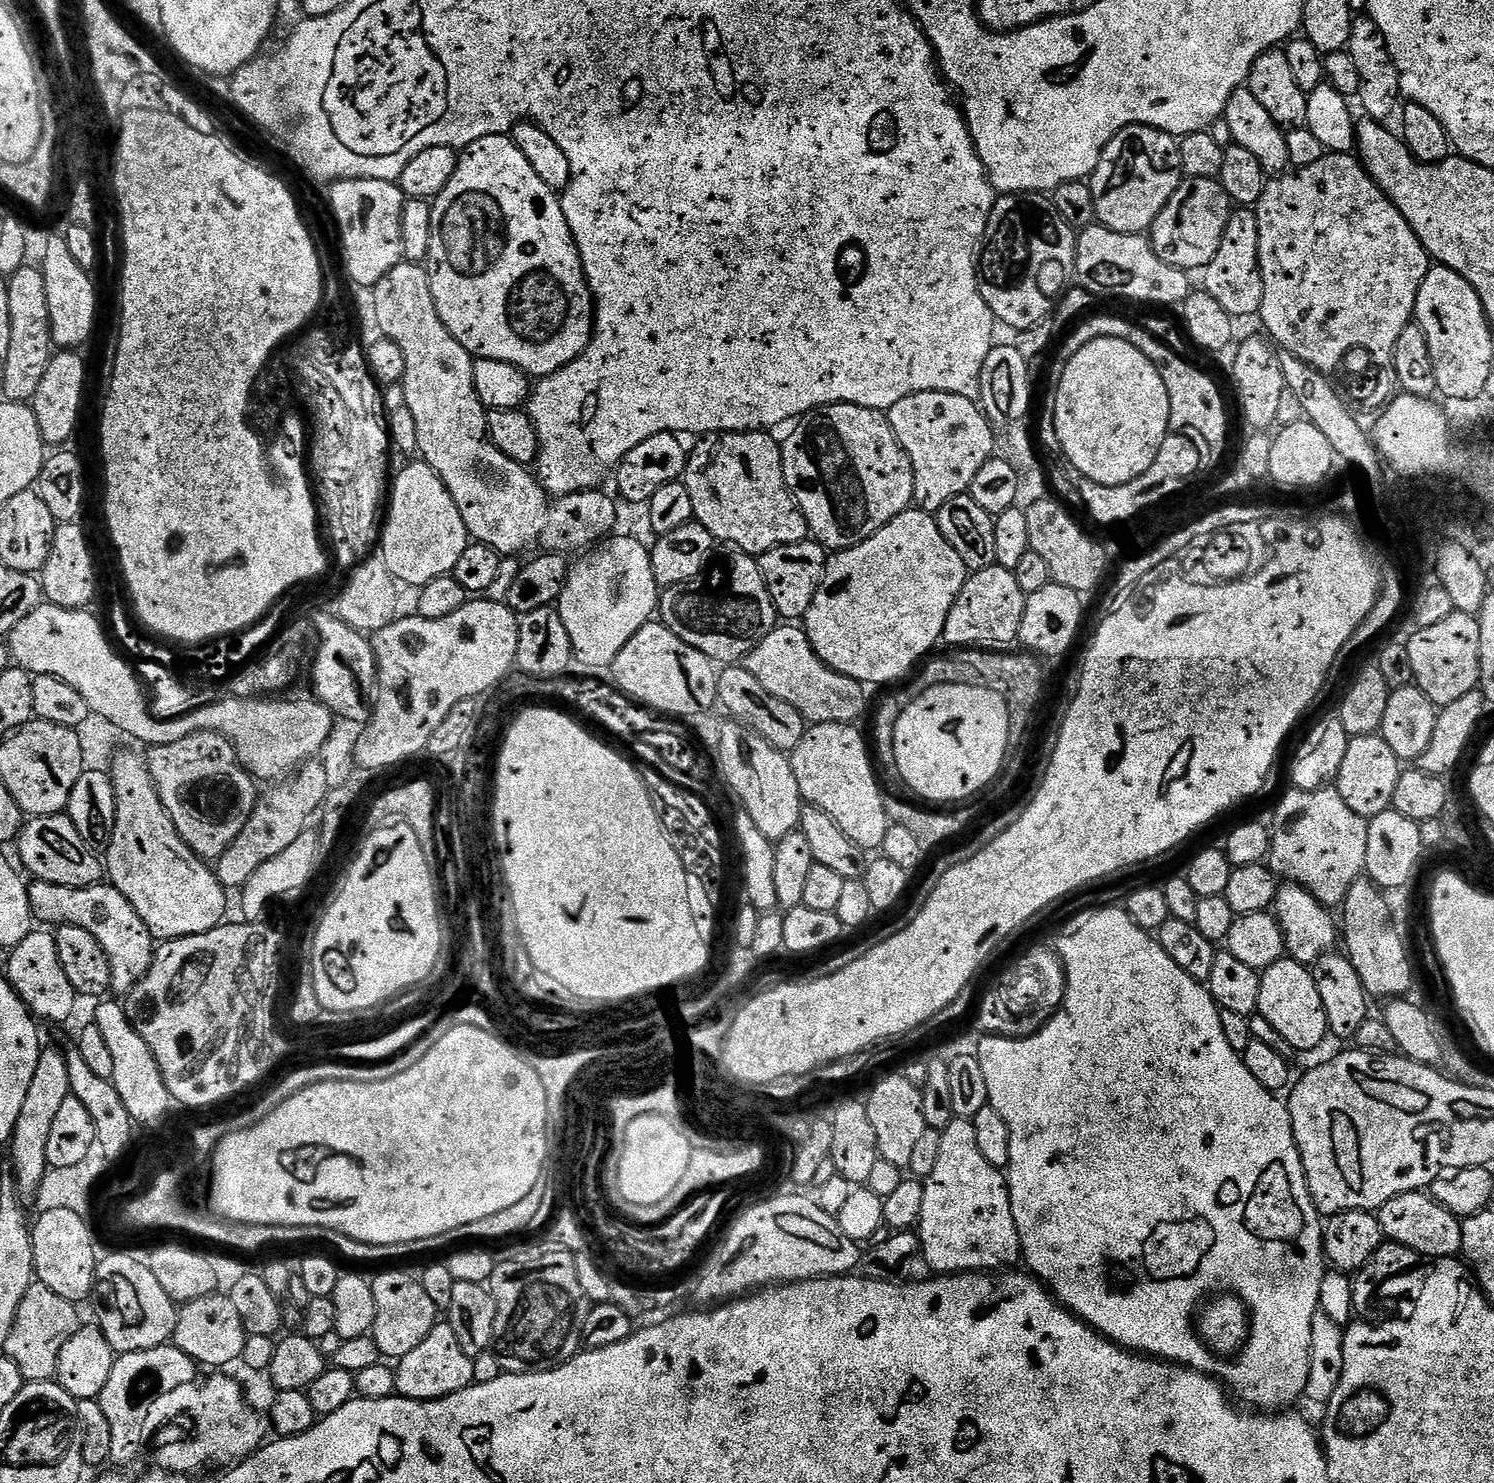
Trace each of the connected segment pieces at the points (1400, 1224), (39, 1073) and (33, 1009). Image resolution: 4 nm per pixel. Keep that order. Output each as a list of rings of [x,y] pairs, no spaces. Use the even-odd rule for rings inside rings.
[[[1427,1191],[1407,1192],[1390,1198],[1378,1210],[1385,1241],[1408,1246],[1421,1258],[1429,1261],[1446,1260],[1461,1255],[1464,1243],[1464,1226],[1461,1217],[1443,1208]]]
[[[45,1047],[38,1058],[38,1067],[34,1069],[34,1078],[30,1082],[30,1091],[26,1093],[26,1103],[22,1105],[22,1114],[16,1123],[16,1129],[10,1141],[12,1160],[16,1163],[14,1179],[21,1193],[35,1194],[39,1190],[45,1172],[50,1168],[46,1158],[50,1128],[61,1109],[62,1102],[72,1095],[70,1075],[67,1070],[67,1058],[63,1051]]]
[[[48,930],[40,931],[44,932],[29,932],[26,938],[22,938],[22,942],[18,942],[15,948],[7,953],[6,979],[37,1021],[49,1020],[52,1024],[64,1024],[75,1014],[78,997],[74,986],[70,986],[66,978],[66,970],[62,970],[55,935]]]

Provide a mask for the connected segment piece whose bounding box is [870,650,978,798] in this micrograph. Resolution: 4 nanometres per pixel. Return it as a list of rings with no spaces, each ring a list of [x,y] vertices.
[[[952,650],[949,652],[951,652],[949,656],[933,655],[931,659],[919,669],[919,672],[921,672],[920,677],[916,680],[917,685],[905,683],[903,686],[900,686],[905,686],[905,688],[897,687],[895,690],[892,690],[897,690],[897,692],[890,693],[876,708],[876,717],[872,720],[872,736],[870,732],[870,740],[874,745],[875,763],[880,767],[878,772],[879,779],[882,781],[883,787],[886,789],[889,797],[900,798],[903,797],[906,792],[904,782],[898,774],[898,766],[894,758],[894,726],[898,726],[898,718],[902,718],[902,710],[906,710],[906,706],[910,706],[910,702],[914,702],[914,698],[918,698],[923,689],[931,688],[933,684],[965,684],[966,686],[978,686],[978,674],[976,674],[976,670],[974,670],[974,666],[972,666],[970,662],[962,660],[962,650]]]

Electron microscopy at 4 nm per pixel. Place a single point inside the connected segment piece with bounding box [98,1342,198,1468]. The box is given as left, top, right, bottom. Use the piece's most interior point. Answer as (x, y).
(137, 1378)

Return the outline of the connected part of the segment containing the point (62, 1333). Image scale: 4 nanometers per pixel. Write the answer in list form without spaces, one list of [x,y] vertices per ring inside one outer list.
[[[33,1282],[30,1290],[26,1290],[26,1298],[22,1298],[22,1306],[18,1306],[10,1338],[6,1338],[2,1346],[3,1355],[11,1358],[14,1366],[22,1370],[25,1381],[52,1380],[55,1377],[62,1346],[66,1346],[82,1326],[79,1310],[75,1303],[60,1298],[42,1283]]]

